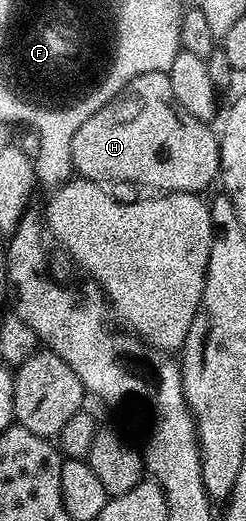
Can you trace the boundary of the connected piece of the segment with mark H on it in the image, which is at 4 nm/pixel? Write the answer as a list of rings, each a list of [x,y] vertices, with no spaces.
[[[168,73],[141,74],[73,134],[73,166],[85,180],[144,184],[159,194],[203,194],[219,175],[219,136],[209,129],[178,104]]]

